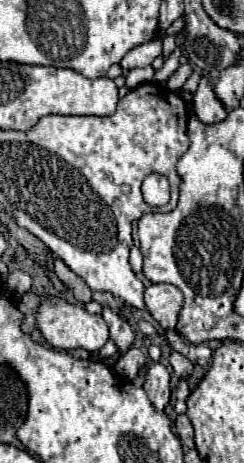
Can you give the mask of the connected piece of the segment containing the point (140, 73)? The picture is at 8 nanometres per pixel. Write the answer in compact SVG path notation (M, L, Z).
M146 66L146 68L134 68L128 72L126 76L126 86L128 88L136 88L140 84L146 84L146 82L152 82L154 80L154 68L152 66Z

